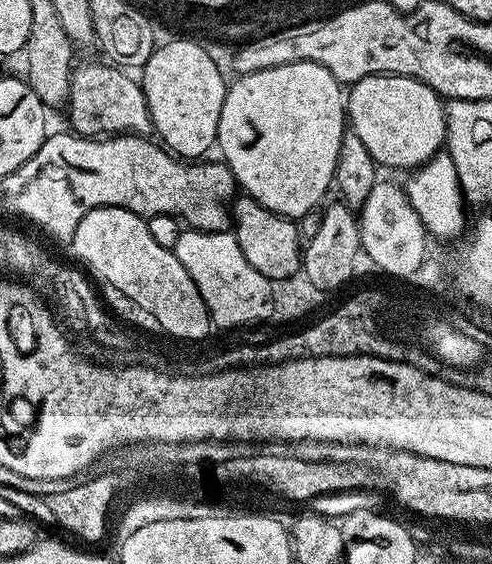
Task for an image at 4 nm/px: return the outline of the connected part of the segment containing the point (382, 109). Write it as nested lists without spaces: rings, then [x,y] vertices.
[[[380,73],[359,79],[347,93],[347,121],[374,161],[384,168],[415,170],[442,152],[445,143],[443,99],[414,77]]]

